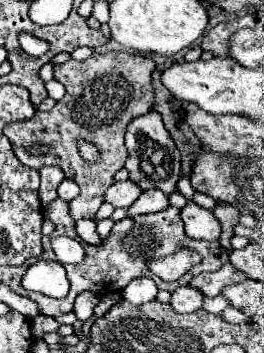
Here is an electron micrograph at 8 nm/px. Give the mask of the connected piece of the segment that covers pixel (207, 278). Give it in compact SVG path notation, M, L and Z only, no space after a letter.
M224 264L216 272L202 272L200 276L192 278L190 286L200 290L204 296L218 296L224 286L230 286L230 284L236 284L242 280L246 280L244 274L240 274L238 270L232 270L230 264Z

